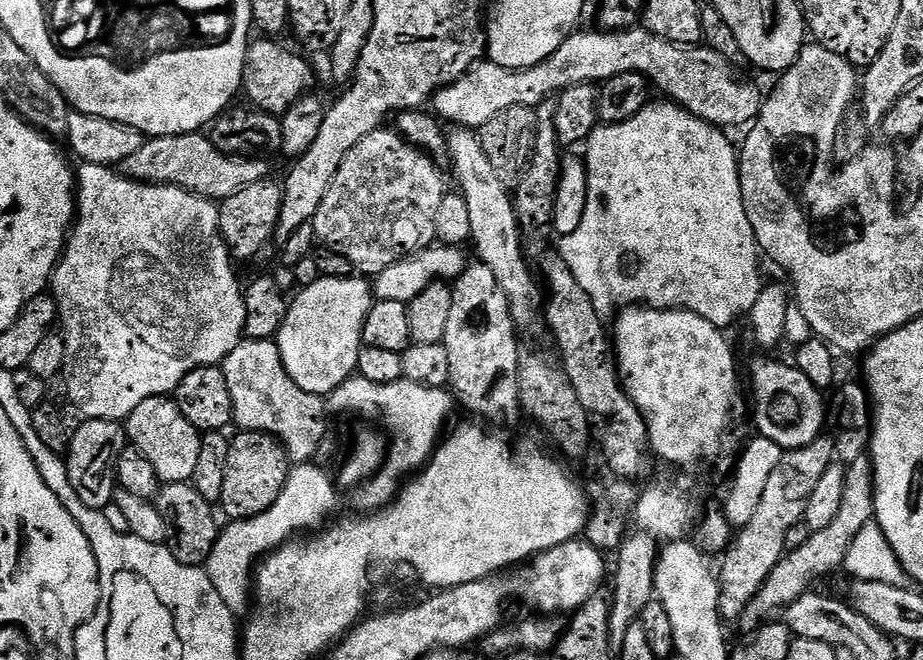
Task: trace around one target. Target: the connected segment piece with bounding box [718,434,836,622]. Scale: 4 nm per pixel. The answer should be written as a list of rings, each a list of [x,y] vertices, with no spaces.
[[[821,434],[809,445],[792,451],[785,451],[782,462],[770,473],[766,481],[766,490],[758,501],[758,511],[746,527],[739,529],[734,543],[723,553],[724,560],[718,564],[718,579],[720,581],[720,614],[725,621],[739,621],[746,606],[762,590],[766,578],[770,578],[770,570],[778,566],[778,562],[788,551],[786,534],[790,534],[795,524],[801,523],[806,514],[806,506],[810,506],[810,494],[822,482],[822,474],[833,467],[836,456],[836,444]]]

